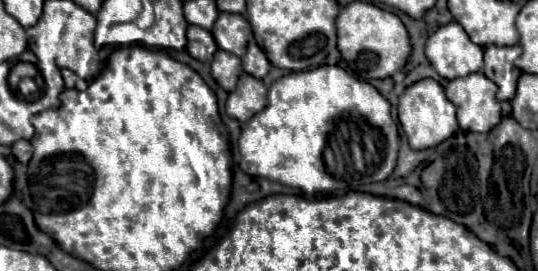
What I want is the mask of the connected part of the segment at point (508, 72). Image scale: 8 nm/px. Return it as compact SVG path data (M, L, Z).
M487 46L483 74L499 86L499 100L513 100L517 90L515 60L521 56L519 46Z

